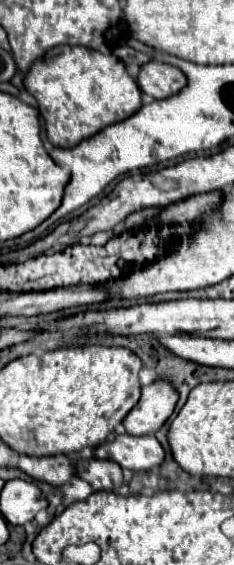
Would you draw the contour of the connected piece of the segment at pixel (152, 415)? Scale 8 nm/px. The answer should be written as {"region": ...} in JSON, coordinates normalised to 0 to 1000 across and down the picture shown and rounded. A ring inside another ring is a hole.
{"region":[[[671,673],[637,683],[611,683],[603,708],[526,743],[543,768],[611,772],[671,765],[705,750],[705,743],[739,733],[756,704],[765,701],[748,687],[705,673]]]}

